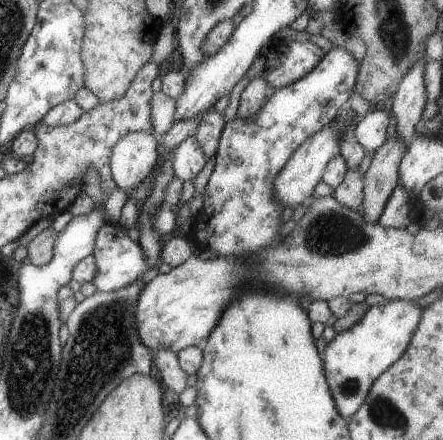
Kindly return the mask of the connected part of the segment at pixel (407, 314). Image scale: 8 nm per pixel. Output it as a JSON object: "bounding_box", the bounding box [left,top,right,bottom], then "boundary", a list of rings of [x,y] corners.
{"bounding_box":[323,299,421,418],"boundary":[[[384,299],[379,305],[368,306],[365,315],[357,323],[343,333],[336,333],[325,345],[323,375],[329,387],[329,395],[341,417],[350,418],[363,403],[375,379],[403,355],[409,337],[417,329],[421,309],[415,301]]]}

